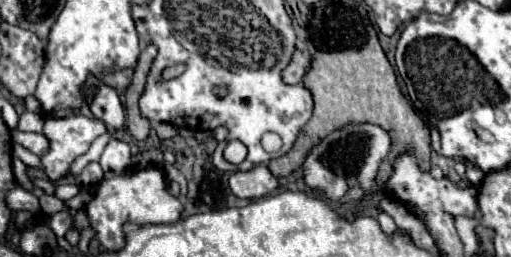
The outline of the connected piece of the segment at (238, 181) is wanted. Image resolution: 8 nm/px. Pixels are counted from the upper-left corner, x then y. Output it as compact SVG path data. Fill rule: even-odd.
M259 164L253 170L231 174L229 186L237 198L263 198L277 188L277 178L267 166Z

